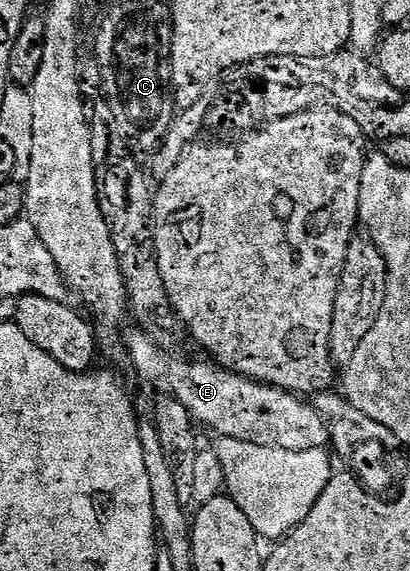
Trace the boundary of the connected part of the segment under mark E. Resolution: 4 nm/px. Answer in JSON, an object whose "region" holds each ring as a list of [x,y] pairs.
{"region":[[[143,329],[136,330],[124,332],[123,345],[129,349],[138,373],[157,387],[158,392],[167,392],[180,401],[198,424],[207,425],[222,438],[247,440],[251,444],[290,449],[291,452],[328,446],[328,424],[310,402],[307,404],[293,394],[275,388],[278,386],[230,373],[212,362],[188,363],[185,359],[172,359],[158,340]]]}

